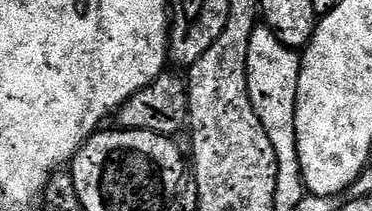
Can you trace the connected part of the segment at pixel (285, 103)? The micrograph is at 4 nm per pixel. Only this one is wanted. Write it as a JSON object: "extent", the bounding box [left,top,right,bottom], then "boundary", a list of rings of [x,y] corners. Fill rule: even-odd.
{"extent":[247,27,300,179],"boundary":[[[257,27],[253,31],[249,39],[247,94],[253,103],[253,111],[257,111],[257,119],[261,119],[261,127],[265,127],[265,135],[269,135],[269,143],[273,143],[273,151],[277,151],[277,171],[283,179],[299,177],[295,112],[300,60],[300,54],[282,45],[273,31],[265,27]]]}

